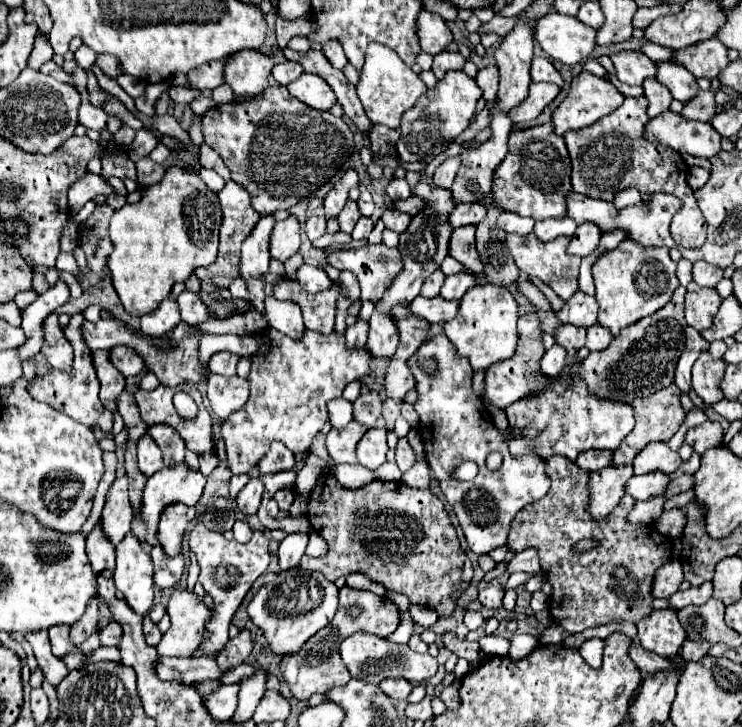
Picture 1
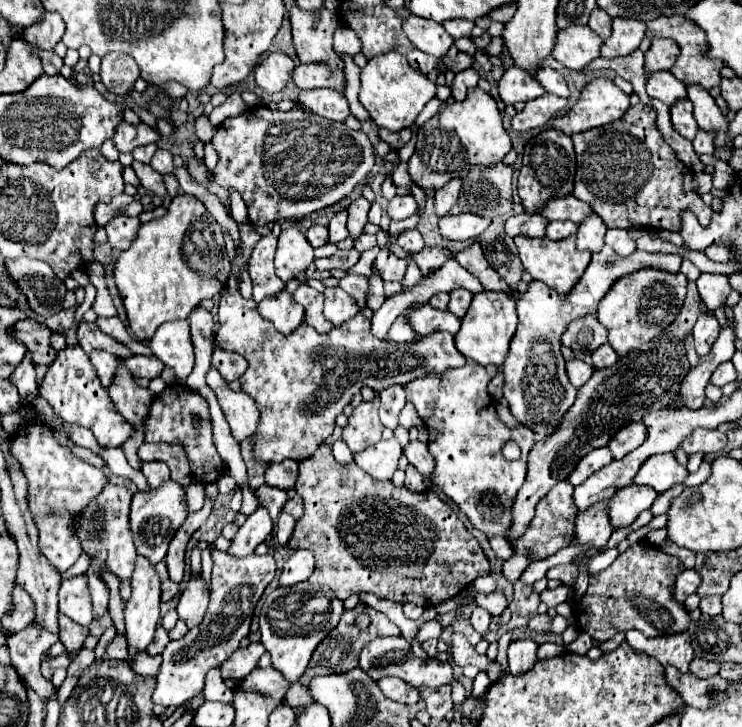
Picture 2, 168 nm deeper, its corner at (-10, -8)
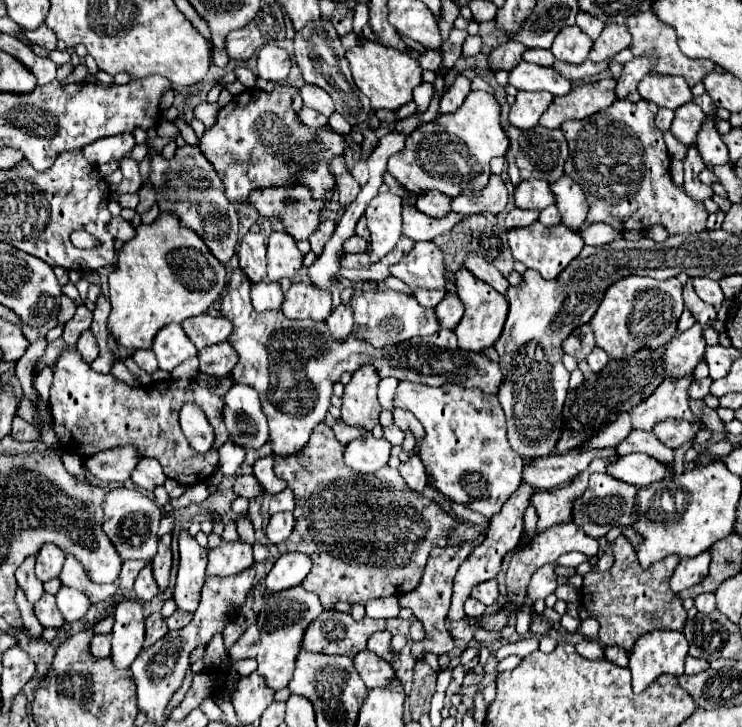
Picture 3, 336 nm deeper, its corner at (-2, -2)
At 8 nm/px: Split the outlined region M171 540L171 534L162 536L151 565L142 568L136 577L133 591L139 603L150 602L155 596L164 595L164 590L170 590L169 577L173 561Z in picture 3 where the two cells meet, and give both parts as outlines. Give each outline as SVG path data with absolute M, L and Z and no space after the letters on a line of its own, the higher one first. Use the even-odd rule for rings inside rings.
M165 534L158 542L157 554L151 559L153 578L158 585L160 595L164 595L164 590L170 590L169 577L172 566L171 534Z
M151 565L140 570L134 582L133 591L139 603L150 602L155 596L160 595L158 585L153 578Z

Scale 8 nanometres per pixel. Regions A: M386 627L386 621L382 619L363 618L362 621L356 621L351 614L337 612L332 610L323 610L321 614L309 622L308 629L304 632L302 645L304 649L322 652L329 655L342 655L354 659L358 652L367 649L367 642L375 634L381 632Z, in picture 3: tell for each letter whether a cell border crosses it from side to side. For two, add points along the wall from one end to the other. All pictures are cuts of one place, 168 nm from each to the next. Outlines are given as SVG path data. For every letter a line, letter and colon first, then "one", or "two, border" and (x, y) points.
A: one

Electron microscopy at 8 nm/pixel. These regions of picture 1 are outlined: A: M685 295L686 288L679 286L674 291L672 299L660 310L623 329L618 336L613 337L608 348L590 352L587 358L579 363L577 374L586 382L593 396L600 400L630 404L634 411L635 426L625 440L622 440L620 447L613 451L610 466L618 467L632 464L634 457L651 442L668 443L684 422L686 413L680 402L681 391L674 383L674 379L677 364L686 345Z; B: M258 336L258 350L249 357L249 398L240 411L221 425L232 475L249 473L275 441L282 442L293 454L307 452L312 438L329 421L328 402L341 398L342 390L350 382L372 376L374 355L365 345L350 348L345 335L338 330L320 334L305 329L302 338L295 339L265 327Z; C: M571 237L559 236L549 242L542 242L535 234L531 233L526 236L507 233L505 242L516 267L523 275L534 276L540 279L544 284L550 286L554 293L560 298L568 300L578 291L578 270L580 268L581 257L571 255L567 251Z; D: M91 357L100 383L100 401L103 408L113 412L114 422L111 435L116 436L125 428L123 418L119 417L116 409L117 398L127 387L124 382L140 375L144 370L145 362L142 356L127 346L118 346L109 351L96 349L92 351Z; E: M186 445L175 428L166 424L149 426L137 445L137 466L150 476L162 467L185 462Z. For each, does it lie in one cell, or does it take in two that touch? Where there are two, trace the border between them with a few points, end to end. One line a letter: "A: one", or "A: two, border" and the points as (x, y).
A: two, border (673, 383), (654, 391), (650, 395), (636, 397), (631, 402), (632, 404)
B: one
C: one
D: two, border (109, 351), (110, 362), (126, 379)
E: two, border (147, 432), (161, 452), (162, 463), (165, 466)

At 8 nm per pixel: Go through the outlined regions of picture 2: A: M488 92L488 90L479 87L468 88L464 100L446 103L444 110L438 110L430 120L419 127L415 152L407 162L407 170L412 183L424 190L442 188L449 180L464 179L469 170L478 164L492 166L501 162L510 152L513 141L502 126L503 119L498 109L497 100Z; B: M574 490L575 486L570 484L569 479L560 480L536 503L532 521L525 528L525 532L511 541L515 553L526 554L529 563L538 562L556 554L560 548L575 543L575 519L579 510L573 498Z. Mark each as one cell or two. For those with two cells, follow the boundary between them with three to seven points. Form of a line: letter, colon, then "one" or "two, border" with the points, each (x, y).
A: one
B: one

